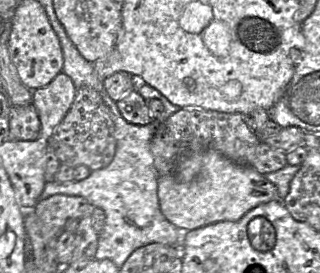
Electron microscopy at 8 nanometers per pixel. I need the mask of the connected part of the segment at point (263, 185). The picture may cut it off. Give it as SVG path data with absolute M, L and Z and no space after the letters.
M213 150L193 153L174 173L160 176L157 195L162 214L182 234L217 222L238 221L251 209L279 200L277 188L264 175Z

